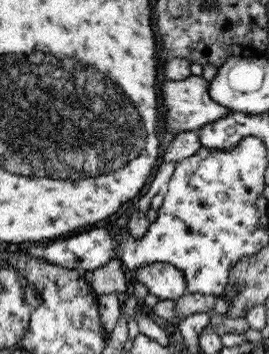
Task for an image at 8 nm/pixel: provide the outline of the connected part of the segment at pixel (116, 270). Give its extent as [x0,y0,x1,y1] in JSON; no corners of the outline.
[83,259,127,296]

